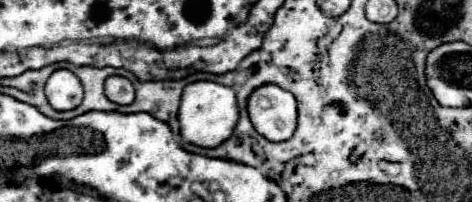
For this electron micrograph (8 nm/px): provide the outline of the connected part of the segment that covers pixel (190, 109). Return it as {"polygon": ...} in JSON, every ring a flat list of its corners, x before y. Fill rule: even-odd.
{"polygon":[[195,81,189,83,183,91,181,105,179,105,179,133,187,143,211,149,221,145,221,141,227,141,233,135,233,129,239,121,239,107,235,99,235,91,227,85,215,83,215,81]]}

